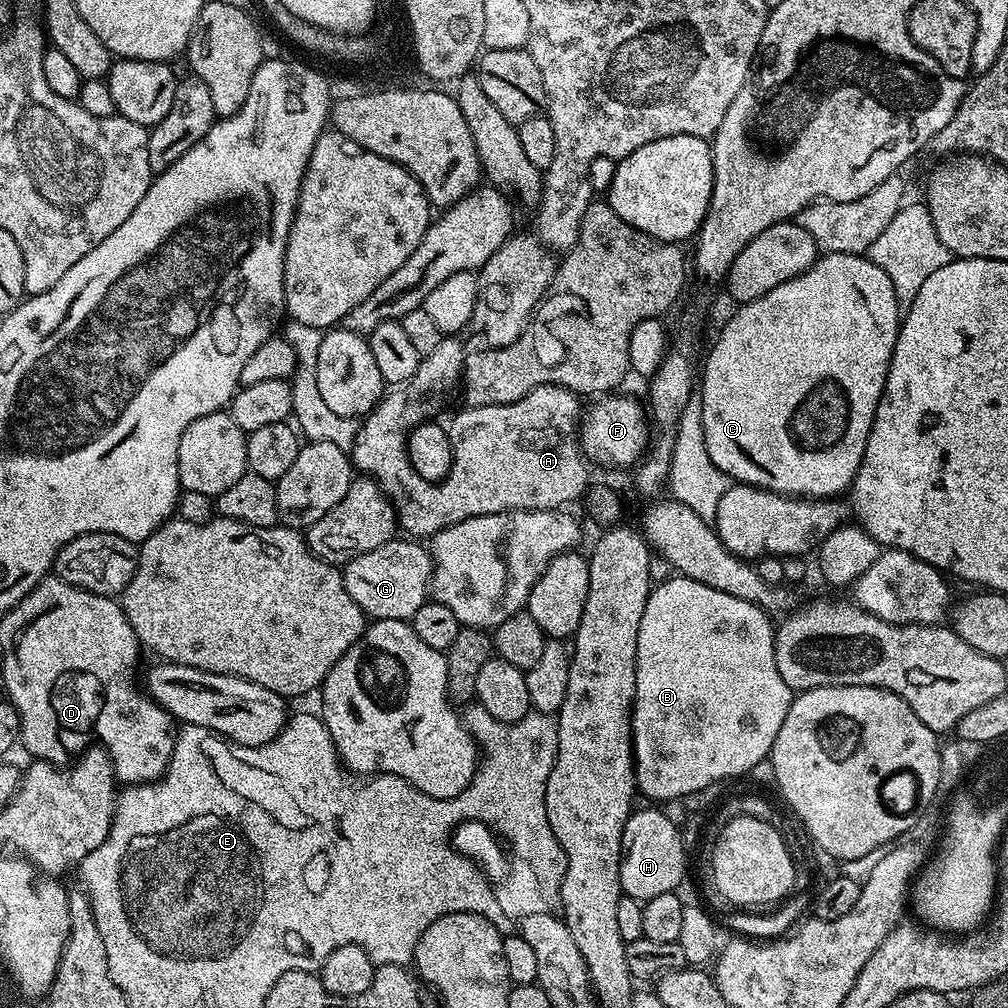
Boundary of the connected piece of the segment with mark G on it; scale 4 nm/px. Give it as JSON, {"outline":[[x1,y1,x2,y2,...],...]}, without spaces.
{"outline":[[393,538,378,550,361,552,343,565,346,594,358,602,365,617,372,620,411,621,414,614,430,600,432,554,423,543,412,538]]}

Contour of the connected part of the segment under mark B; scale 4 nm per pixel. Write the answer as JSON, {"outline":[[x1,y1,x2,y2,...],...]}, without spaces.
{"outline":[[672,574,669,580,655,585,648,594,646,610,642,610,642,622,638,626,638,654,636,655,636,701,632,704,632,754,636,766,636,786,641,797,649,796,649,801,675,800,680,802,684,796,702,790,711,783,731,781,731,776,751,773,758,762,769,759,774,746,774,738,778,738,778,730,782,730,782,722,786,722,786,714,794,699,794,689,782,682,782,674,778,674,778,662,774,658,776,649,776,628,773,617,763,612,757,604,746,602,742,598,734,598,734,594,726,594,722,590,714,590,710,586,702,586,702,582,694,582,679,574]]}

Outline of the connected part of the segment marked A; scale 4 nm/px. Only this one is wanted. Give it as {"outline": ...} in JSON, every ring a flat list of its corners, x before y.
{"outline":[[460,338,441,339,438,350,421,359,414,378,403,386,385,391,376,409,363,417,350,449,353,469,380,485,380,491,392,503,399,527,403,531,405,528,408,531,405,533,412,538,431,538,446,526,454,526,458,522,466,522,466,518,478,518,486,514,560,510,572,506,568,504,574,503,580,495,581,499,590,488,590,464,581,449,578,435,578,425,582,420,582,400,568,388,560,388,556,384,538,386,530,390,526,398,518,398,518,402,513,404,465,407,464,412,453,418,448,428,448,437,452,439,452,465,446,478,437,484,422,478,408,460,408,433,429,419,428,404,424,400,430,399,432,392,444,396,455,384,457,387,461,383,465,363,464,344]]}

